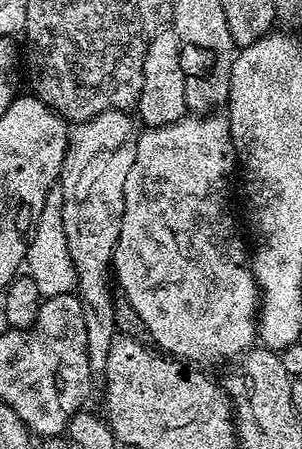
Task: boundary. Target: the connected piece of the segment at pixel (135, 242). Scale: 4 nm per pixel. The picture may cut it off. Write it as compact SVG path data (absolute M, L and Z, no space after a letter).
M206 112L201 116L187 116L179 119L178 122L173 122L167 126L151 126L143 129L138 135L138 143L136 144L136 160L132 164L132 169L128 171L128 180L124 180L124 216L120 220L120 240L116 240L116 248L114 249L114 261L112 263L112 274L116 279L116 286L119 291L128 300L128 304L132 304L132 308L136 308L136 312L140 315L140 320L144 320L144 328L149 336L149 339L154 340L153 345L159 351L165 352L167 355L173 356L179 360L185 360L190 364L202 364L198 362L218 362L221 358L230 358L229 360L237 359L239 356L246 353L255 345L258 335L258 311L260 309L260 291L258 281L254 278L254 271L251 263L248 261L248 250L242 247L242 242L238 239L238 230L234 227L234 218L230 215L230 177L236 174L236 155L234 153L234 141L230 135L230 119L222 112Z

